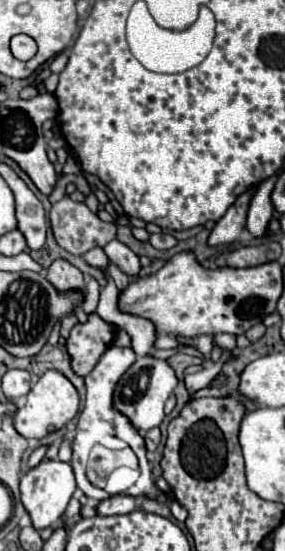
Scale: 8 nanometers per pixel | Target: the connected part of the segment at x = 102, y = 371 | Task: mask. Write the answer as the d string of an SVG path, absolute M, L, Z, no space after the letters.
M108 347L102 355L102 359L98 361L98 365L86 375L86 403L84 403L84 411L80 413L78 417L78 425L76 425L76 435L74 435L74 441L72 441L72 469L74 469L74 475L76 475L76 485L84 491L86 497L92 497L92 499L106 499L106 491L98 489L96 485L92 485L86 477L86 461L88 461L88 453L90 449L96 445L96 443L108 443L108 435L114 435L118 439L122 439L124 443L128 443L132 447L132 451L136 453L138 461L140 461L140 477L138 481L128 489L128 495L132 497L148 497L148 499L158 499L158 487L154 485L154 479L152 479L152 471L150 471L150 465L148 465L148 459L146 459L146 447L144 447L144 439L140 437L140 433L132 427L132 423L122 415L118 413L114 407L112 407L112 391L118 383L118 379L122 377L122 373L134 363L136 355L130 347L122 349L122 347Z

